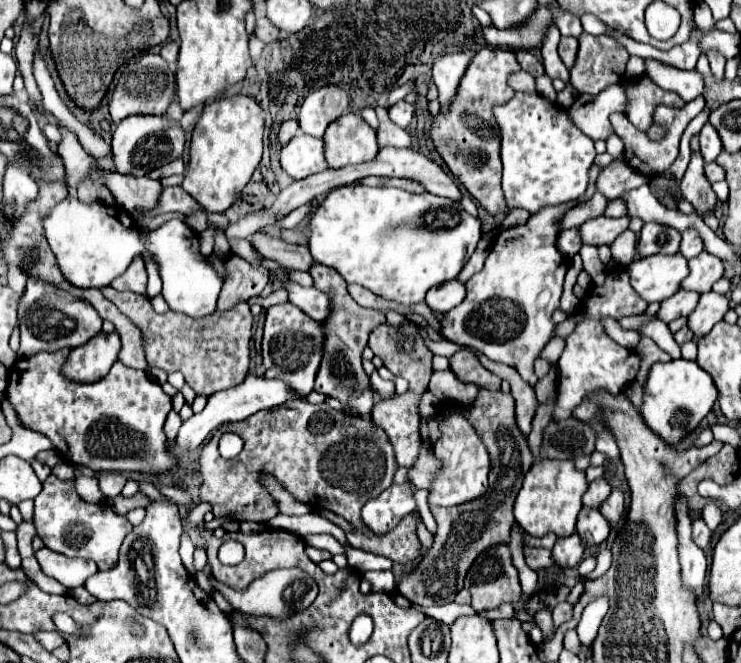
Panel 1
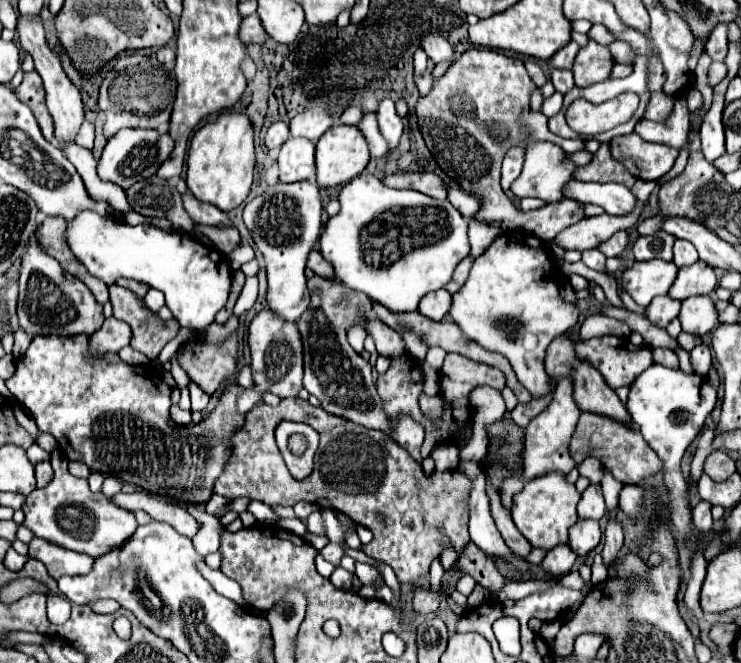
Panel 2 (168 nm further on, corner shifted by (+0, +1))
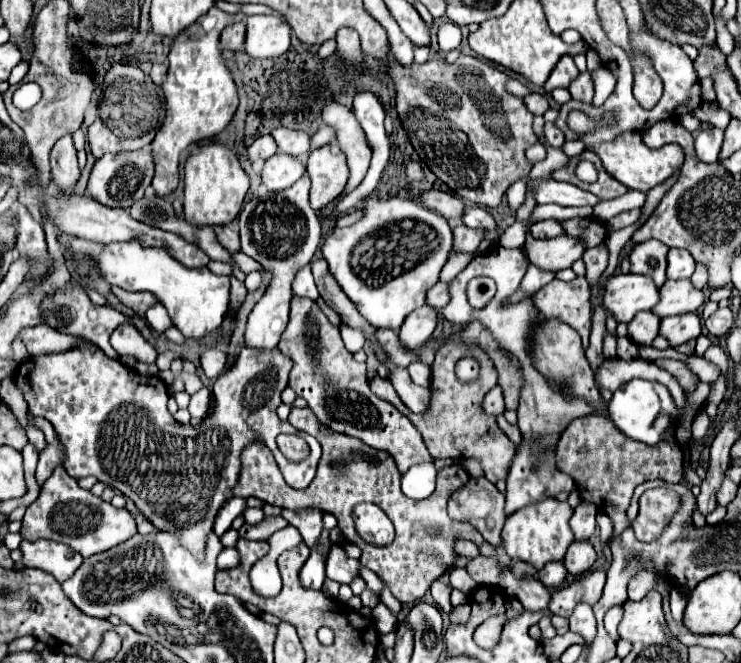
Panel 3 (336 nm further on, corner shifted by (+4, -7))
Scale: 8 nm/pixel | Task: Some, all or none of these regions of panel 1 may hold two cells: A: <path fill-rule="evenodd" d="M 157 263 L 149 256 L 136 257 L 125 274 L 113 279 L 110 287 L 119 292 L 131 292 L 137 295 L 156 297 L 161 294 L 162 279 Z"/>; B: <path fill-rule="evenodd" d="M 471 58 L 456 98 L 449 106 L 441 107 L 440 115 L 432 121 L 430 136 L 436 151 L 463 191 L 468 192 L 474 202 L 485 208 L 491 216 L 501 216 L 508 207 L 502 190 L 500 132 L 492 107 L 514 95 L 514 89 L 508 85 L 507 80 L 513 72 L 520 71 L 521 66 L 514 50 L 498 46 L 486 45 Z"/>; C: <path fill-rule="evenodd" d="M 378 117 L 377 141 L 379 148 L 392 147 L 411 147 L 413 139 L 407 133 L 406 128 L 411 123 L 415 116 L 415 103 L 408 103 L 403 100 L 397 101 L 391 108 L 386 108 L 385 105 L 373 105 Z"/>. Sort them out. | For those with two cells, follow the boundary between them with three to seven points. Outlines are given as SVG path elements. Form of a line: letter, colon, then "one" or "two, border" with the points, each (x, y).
A: two, border (144, 257), (143, 263), (147, 273), (146, 295)
B: one
C: two, border (388, 108), (387, 115), (397, 125), (405, 129)

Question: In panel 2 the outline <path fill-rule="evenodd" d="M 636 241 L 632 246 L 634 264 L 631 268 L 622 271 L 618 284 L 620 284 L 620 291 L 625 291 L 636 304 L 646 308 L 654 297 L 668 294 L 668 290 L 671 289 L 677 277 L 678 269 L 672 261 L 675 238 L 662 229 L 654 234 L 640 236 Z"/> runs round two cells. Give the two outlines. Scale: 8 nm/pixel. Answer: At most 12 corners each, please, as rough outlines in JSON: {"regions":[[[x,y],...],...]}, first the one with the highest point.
{"regions":[[[665,230],[640,236],[634,261],[672,262],[675,238]],[[634,261],[618,284],[646,308],[668,294],[673,261]]]}

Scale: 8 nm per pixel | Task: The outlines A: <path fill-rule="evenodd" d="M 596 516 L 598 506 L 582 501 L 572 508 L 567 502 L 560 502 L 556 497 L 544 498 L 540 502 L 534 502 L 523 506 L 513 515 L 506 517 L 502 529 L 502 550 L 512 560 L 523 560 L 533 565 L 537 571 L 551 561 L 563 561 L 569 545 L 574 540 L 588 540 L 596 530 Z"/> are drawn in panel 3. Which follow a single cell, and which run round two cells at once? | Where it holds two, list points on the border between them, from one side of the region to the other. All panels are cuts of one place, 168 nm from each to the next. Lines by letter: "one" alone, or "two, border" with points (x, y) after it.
A: two, border (574, 508), (568, 522), (574, 539)

